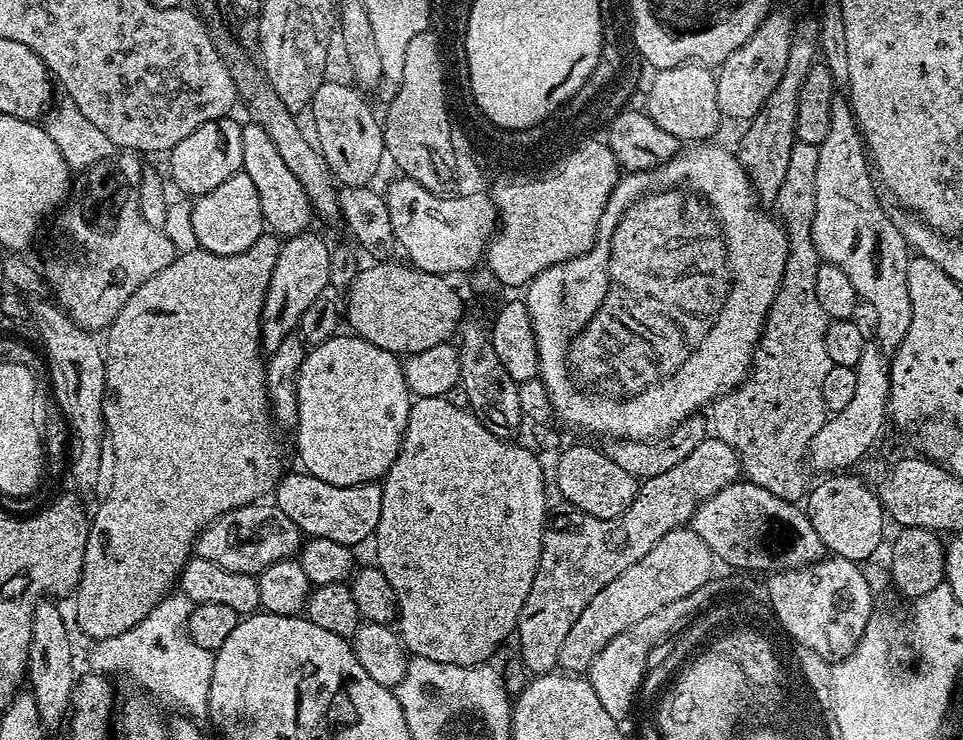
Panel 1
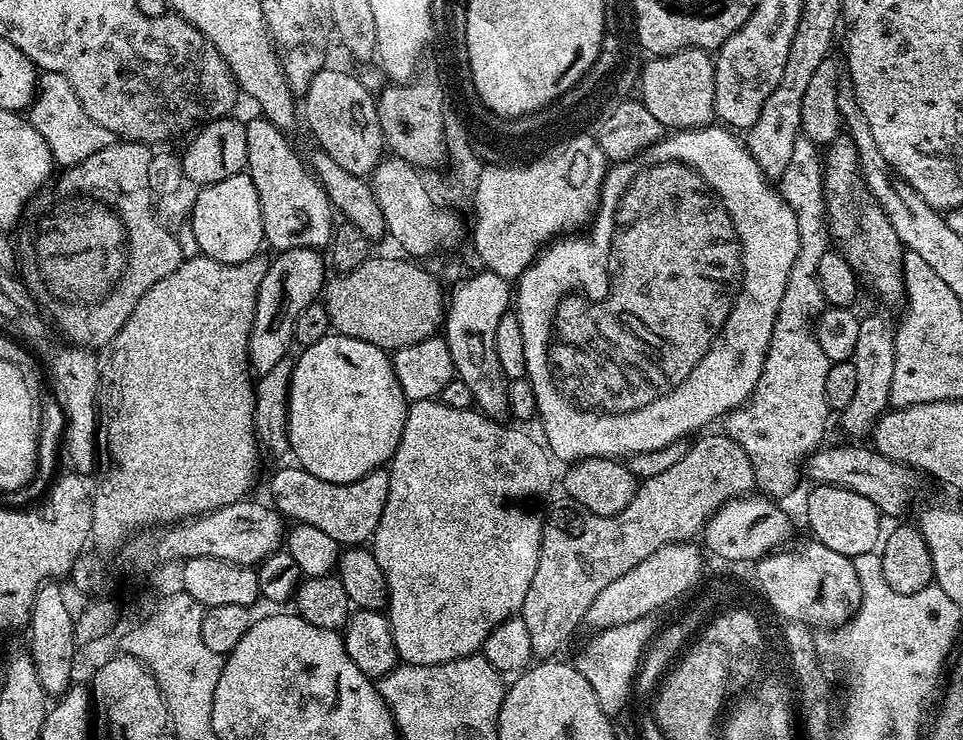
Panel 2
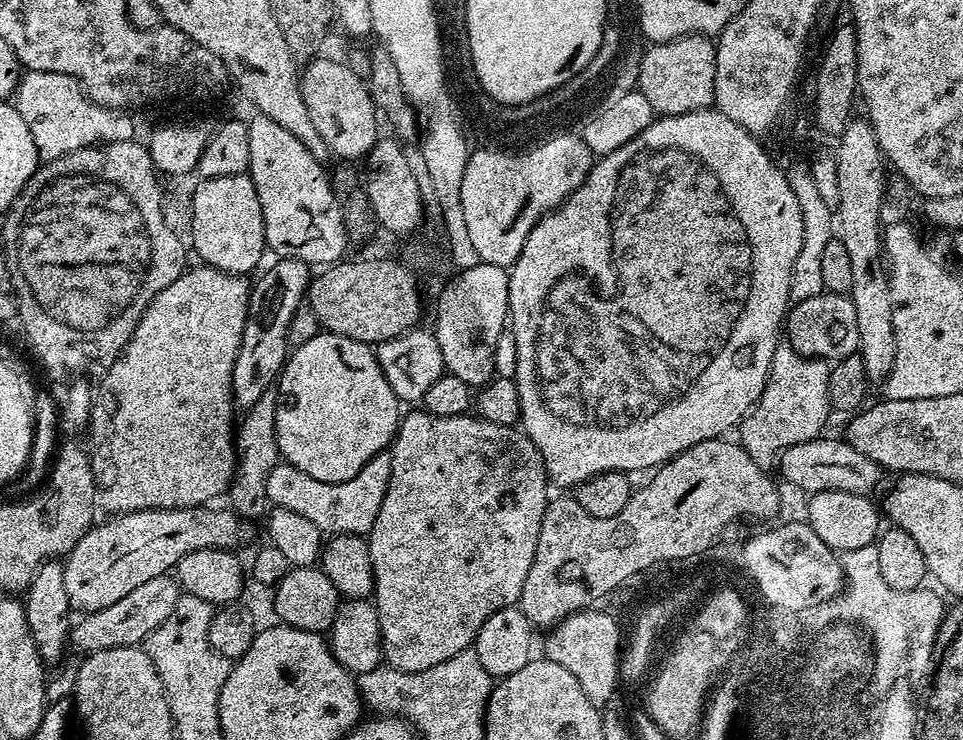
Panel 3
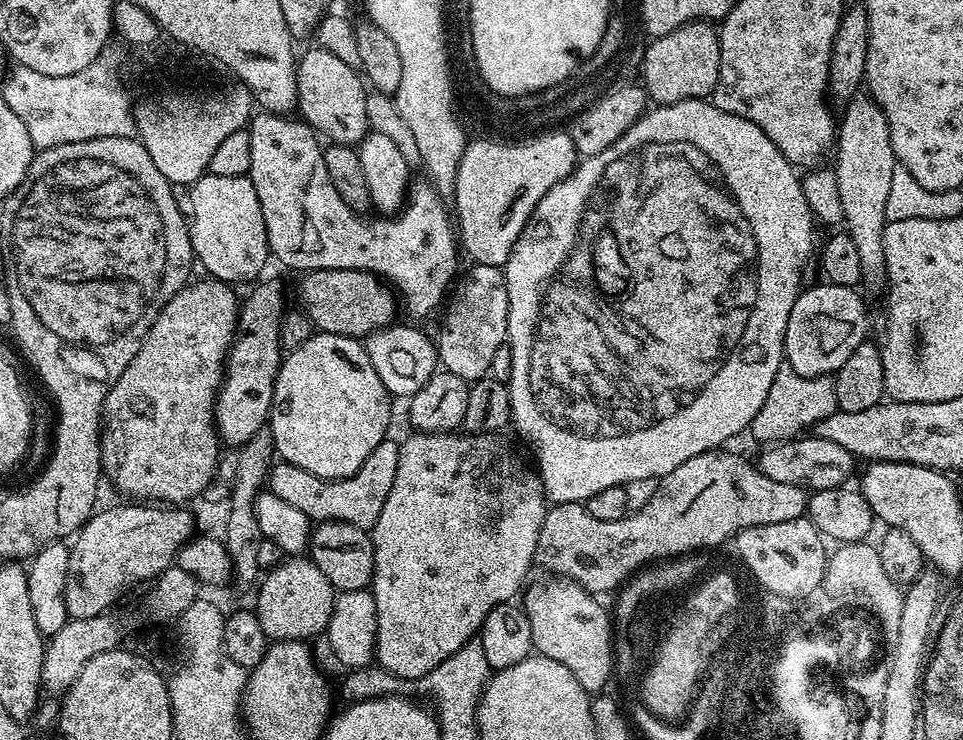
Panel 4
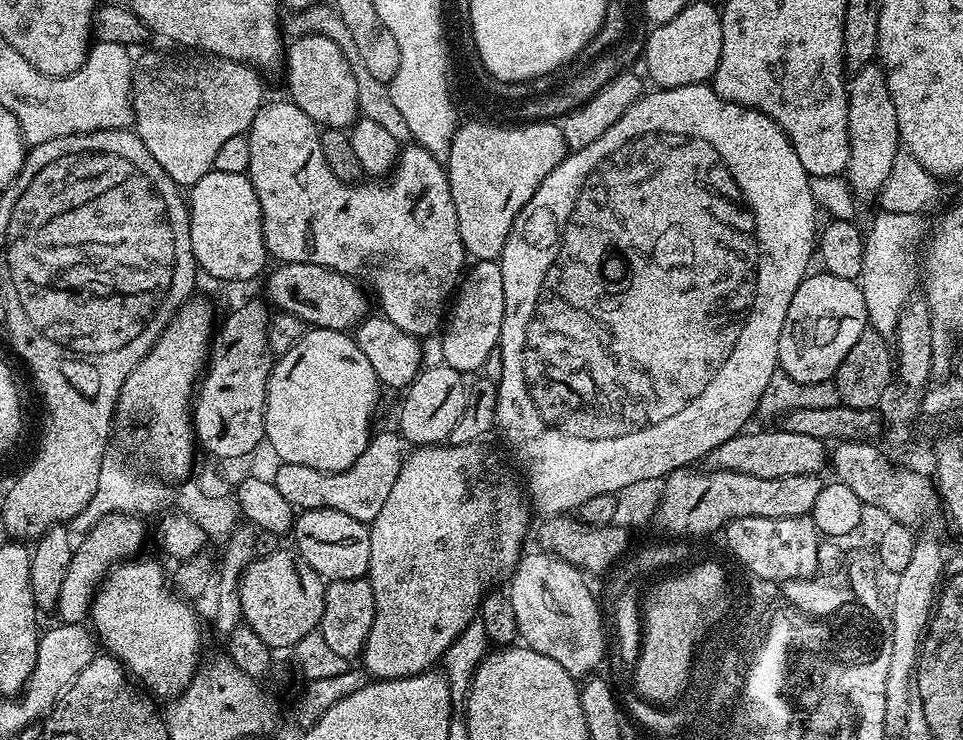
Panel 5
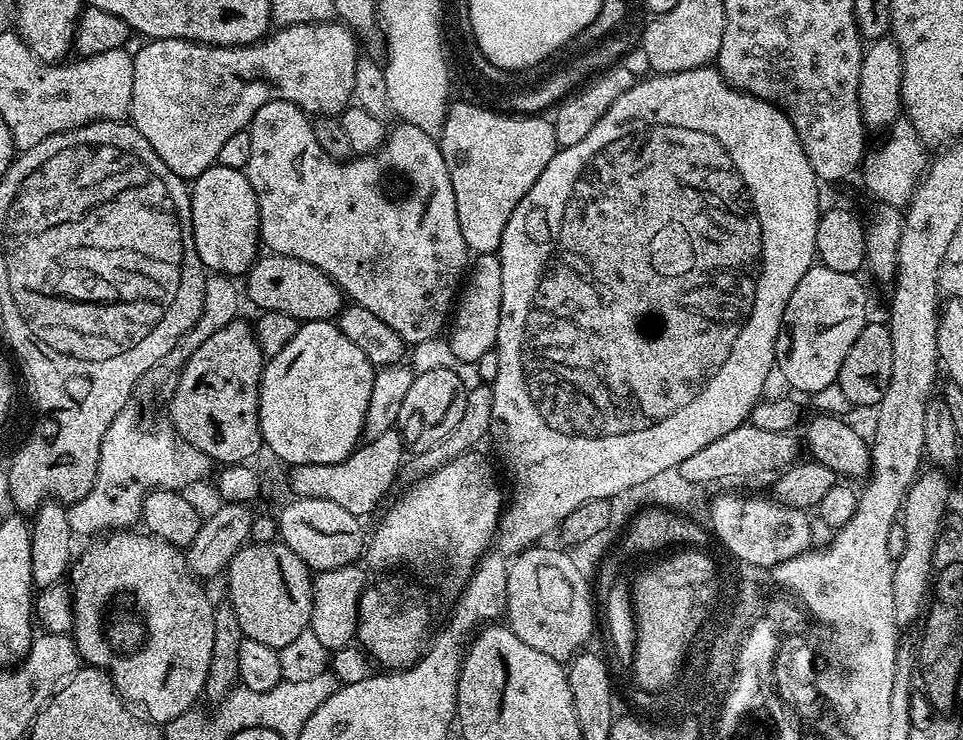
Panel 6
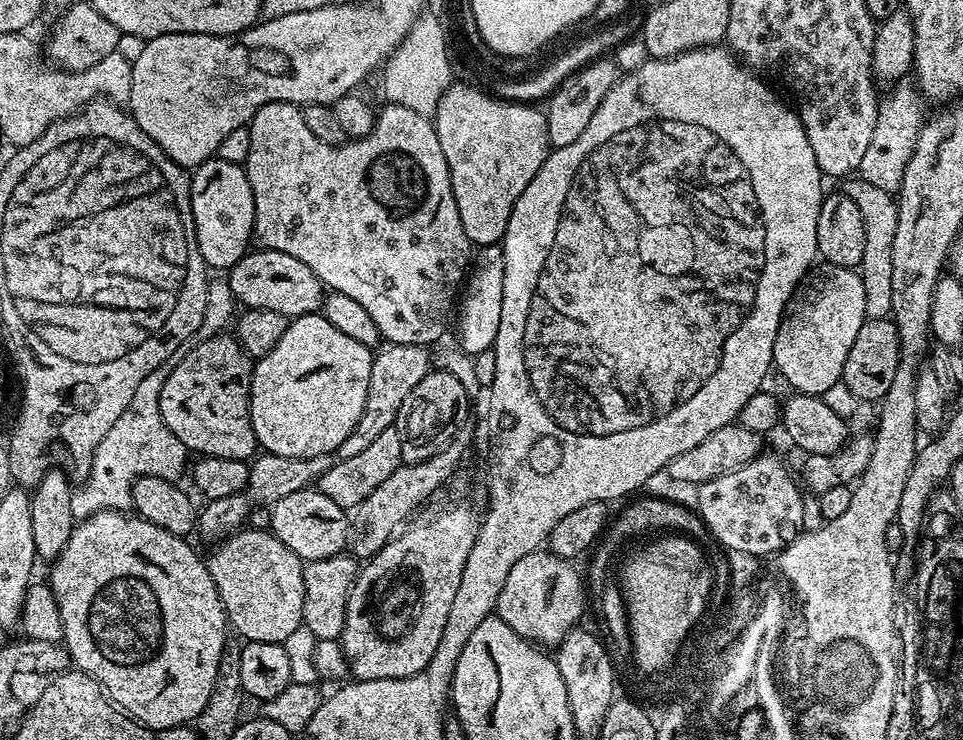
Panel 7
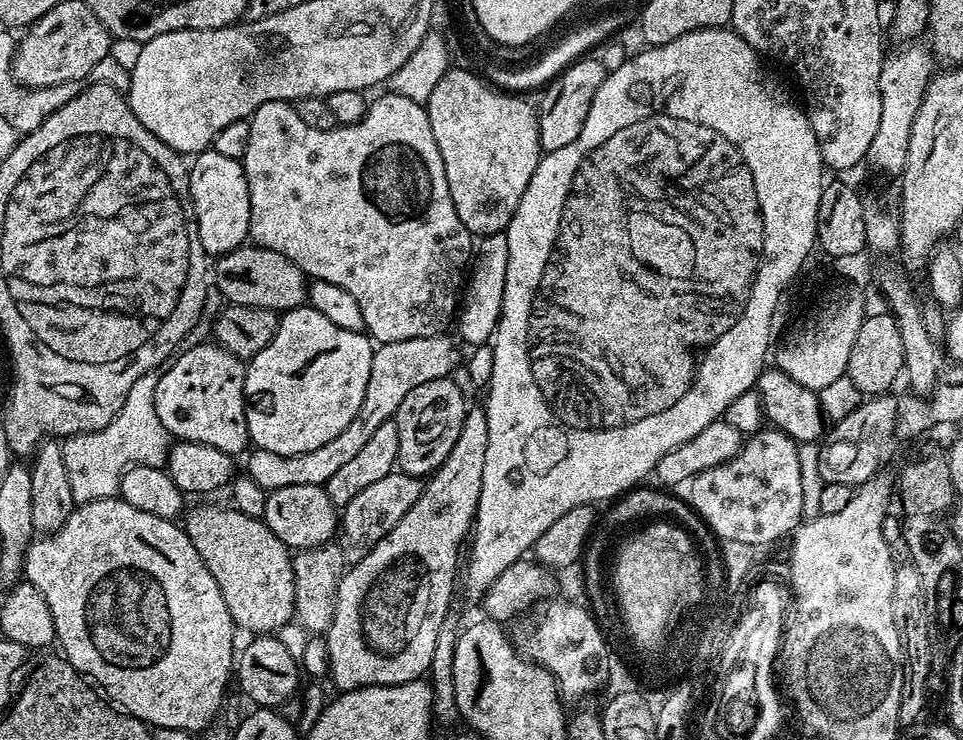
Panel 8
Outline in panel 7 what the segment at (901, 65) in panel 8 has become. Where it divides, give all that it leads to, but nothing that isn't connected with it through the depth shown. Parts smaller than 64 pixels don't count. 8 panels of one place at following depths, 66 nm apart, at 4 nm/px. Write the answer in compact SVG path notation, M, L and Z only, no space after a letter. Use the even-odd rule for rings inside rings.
M897 82L887 89L888 93L883 93L882 99L879 101L880 113L878 114L878 122L874 122L874 135L870 138L870 146L866 150L866 155L862 157L862 162L858 169L858 176L871 185L878 186L879 189L891 194L899 193L900 183L906 174L906 166L910 162L910 158L914 154L914 146L918 142L918 134L920 133L920 125L926 119L925 101L922 99L922 93L915 83Z

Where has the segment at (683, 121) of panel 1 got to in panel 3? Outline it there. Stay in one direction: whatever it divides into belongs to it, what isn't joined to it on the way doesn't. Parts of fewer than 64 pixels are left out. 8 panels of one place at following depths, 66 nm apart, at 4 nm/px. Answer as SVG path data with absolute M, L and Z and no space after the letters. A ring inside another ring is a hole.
M679 36L643 53L638 90L646 94L646 102L660 116L677 116L706 108L713 103L715 65L716 46L709 37Z

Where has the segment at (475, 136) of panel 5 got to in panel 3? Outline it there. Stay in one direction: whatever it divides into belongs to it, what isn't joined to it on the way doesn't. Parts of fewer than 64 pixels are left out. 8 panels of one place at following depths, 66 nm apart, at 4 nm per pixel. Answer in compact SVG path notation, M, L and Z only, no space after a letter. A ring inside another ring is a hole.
M564 130L561 136L552 136L549 140L542 141L537 148L529 147L522 154L493 154L484 147L481 151L468 157L468 163L465 166L466 174L462 174L462 214L466 218L466 231L470 233L470 242L474 245L474 250L478 250L478 254L483 263L511 269L513 262L518 258L518 254L522 254L522 246L526 242L530 230L540 221L540 217L547 216L553 208L559 208L567 200L571 192L578 190L578 186L582 186L582 182L588 176L588 171L592 168L594 157L592 151L586 146L583 135L576 133L575 136L574 133L566 131L570 130Z

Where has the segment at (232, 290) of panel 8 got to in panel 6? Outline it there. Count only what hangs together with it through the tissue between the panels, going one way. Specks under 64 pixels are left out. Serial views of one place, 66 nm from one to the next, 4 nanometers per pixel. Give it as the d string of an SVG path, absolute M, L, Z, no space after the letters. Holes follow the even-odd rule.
M264 254L257 259L256 263L248 269L248 296L257 304L257 309L265 312L281 312L290 314L296 320L307 322L310 320L332 320L339 317L341 308L345 307L346 297L328 275L318 266L310 266L310 262L302 262L302 258L290 258L289 256L277 256Z

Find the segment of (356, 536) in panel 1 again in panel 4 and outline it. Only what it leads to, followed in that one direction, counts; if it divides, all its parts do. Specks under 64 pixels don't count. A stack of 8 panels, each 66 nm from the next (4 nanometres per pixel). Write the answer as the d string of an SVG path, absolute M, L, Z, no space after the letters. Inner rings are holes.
M385 438L362 462L362 466L353 476L341 480L327 480L310 474L310 470L302 470L302 466L273 463L268 470L267 491L278 494L278 498L290 502L306 514L313 522L341 520L365 530L371 530L378 522L378 514L382 514L382 506L386 506L386 494L390 494L390 486L394 486L394 473L398 471L399 443L392 438Z

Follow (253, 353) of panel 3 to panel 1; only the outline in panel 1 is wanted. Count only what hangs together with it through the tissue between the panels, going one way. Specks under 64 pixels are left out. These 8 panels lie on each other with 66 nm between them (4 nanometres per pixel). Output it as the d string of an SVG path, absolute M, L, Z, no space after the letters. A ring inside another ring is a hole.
M299 232L296 236L287 237L280 245L278 262L274 262L260 319L260 343L265 353L270 354L278 350L278 346L282 346L282 338L299 329L302 310L306 310L306 306L310 306L314 298L329 291L332 248L322 237L315 236L314 232Z

